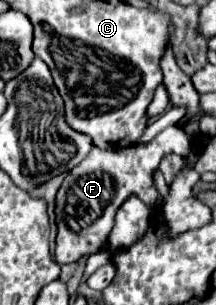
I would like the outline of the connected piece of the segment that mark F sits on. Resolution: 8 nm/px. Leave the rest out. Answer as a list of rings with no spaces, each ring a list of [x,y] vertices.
[[[165,128],[151,142],[136,144],[123,150],[101,150],[93,148],[89,156],[71,170],[55,196],[55,220],[57,220],[57,240],[55,240],[55,260],[59,264],[77,262],[85,254],[99,252],[107,246],[107,232],[115,212],[127,200],[127,196],[137,194],[147,206],[159,204],[159,194],[153,186],[153,172],[165,154],[189,154],[191,138],[181,128]]]

